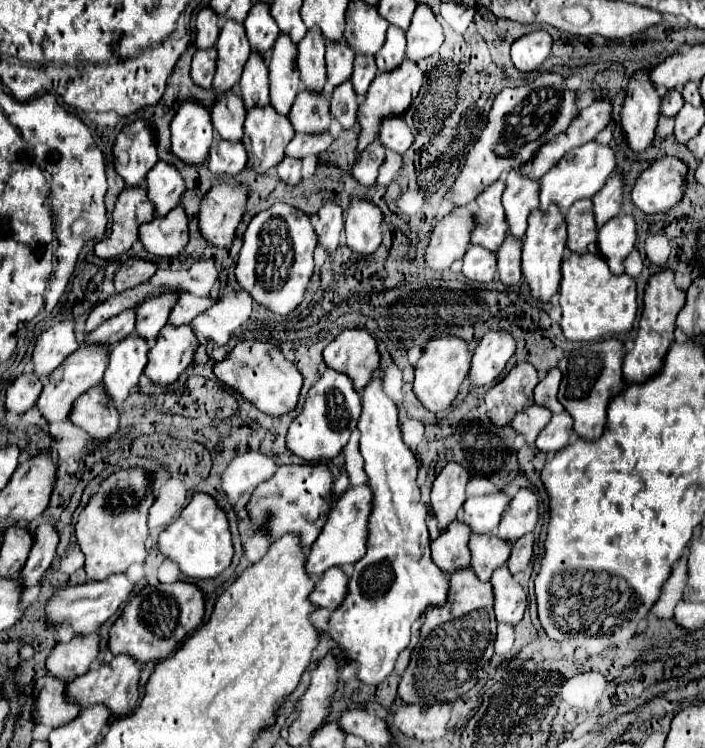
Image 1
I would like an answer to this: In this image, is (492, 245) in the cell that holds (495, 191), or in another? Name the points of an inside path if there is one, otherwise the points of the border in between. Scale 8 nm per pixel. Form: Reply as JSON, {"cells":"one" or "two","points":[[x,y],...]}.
{"cells":"one","points":[[495,225],[490,242]]}

